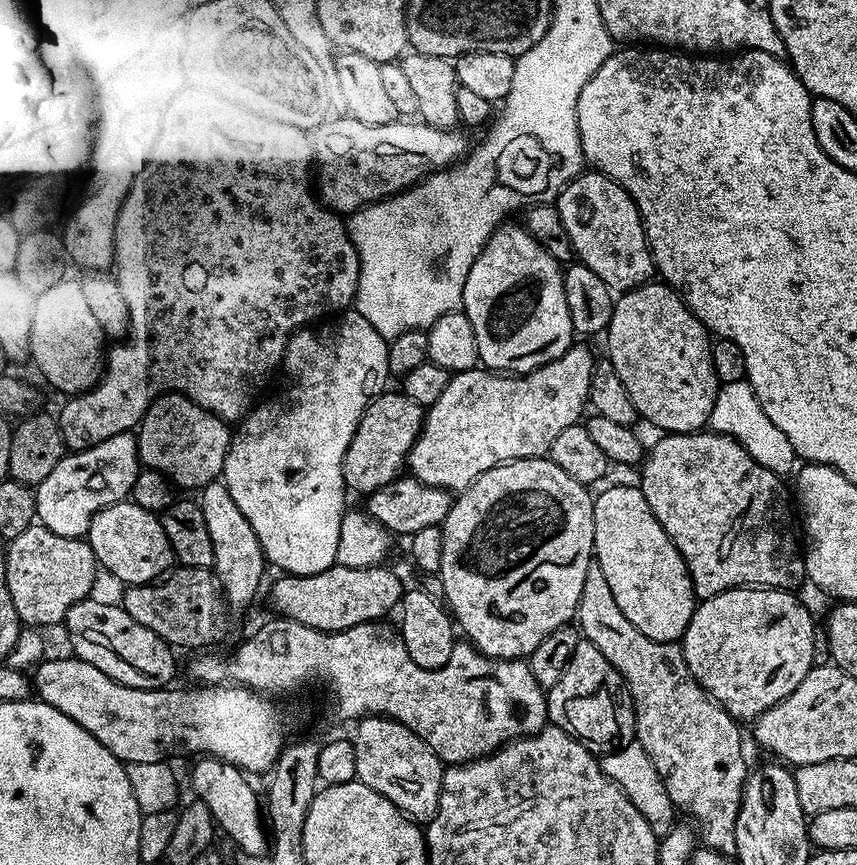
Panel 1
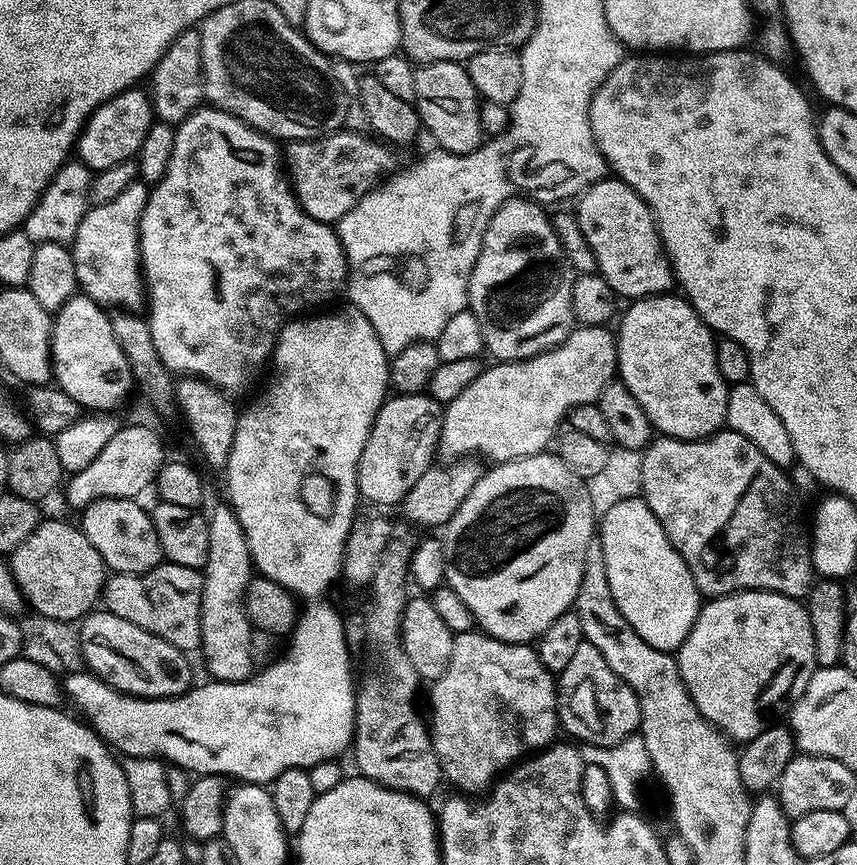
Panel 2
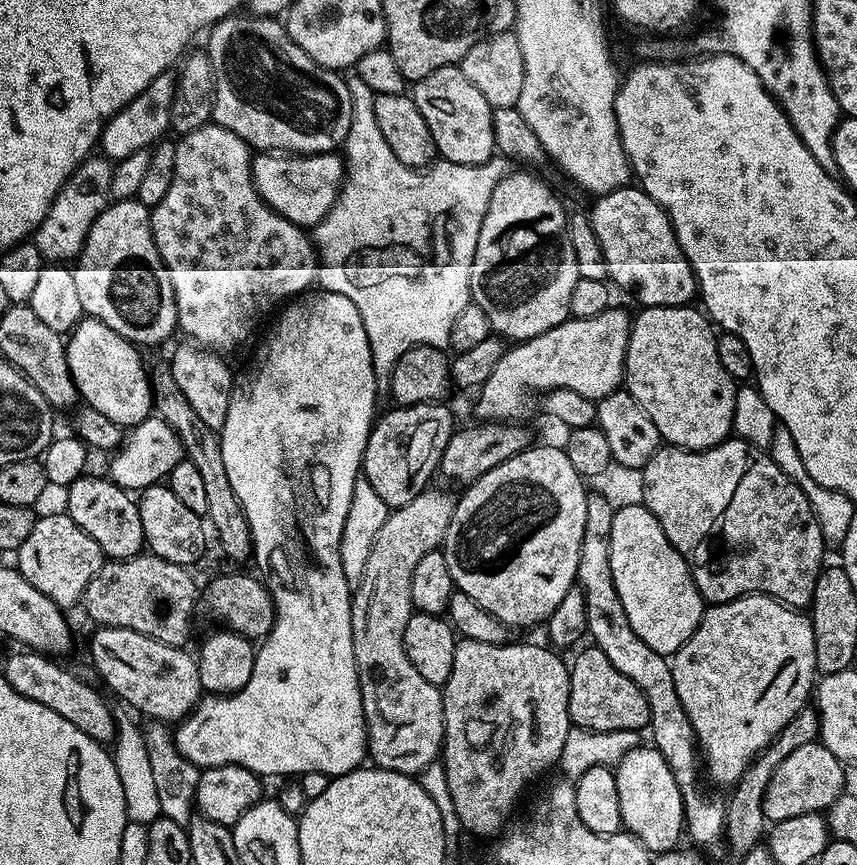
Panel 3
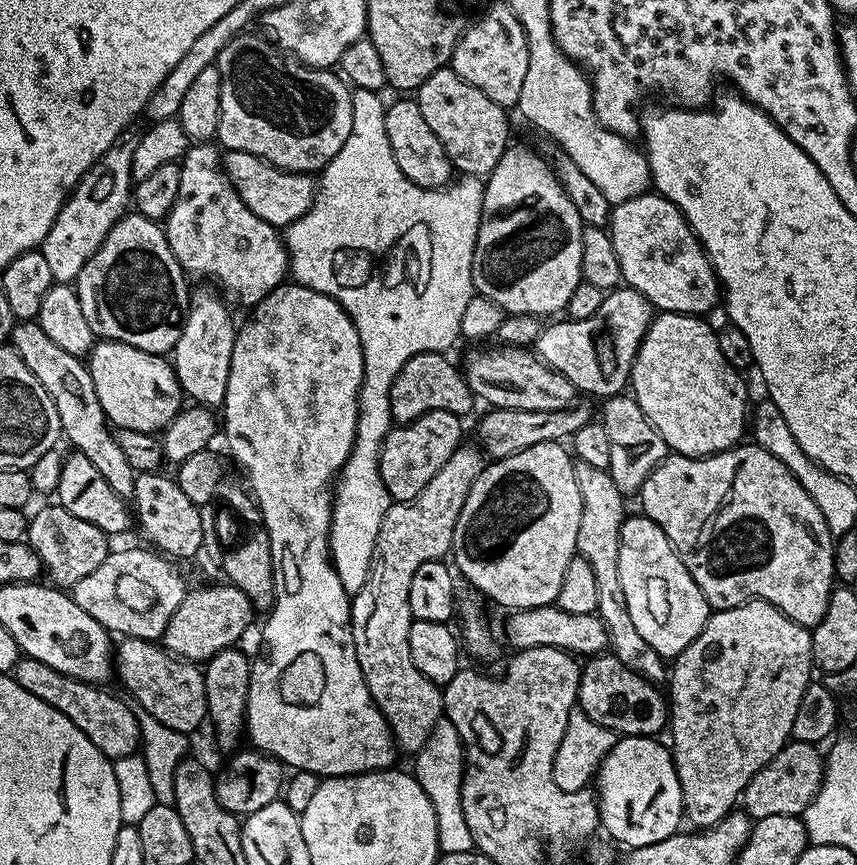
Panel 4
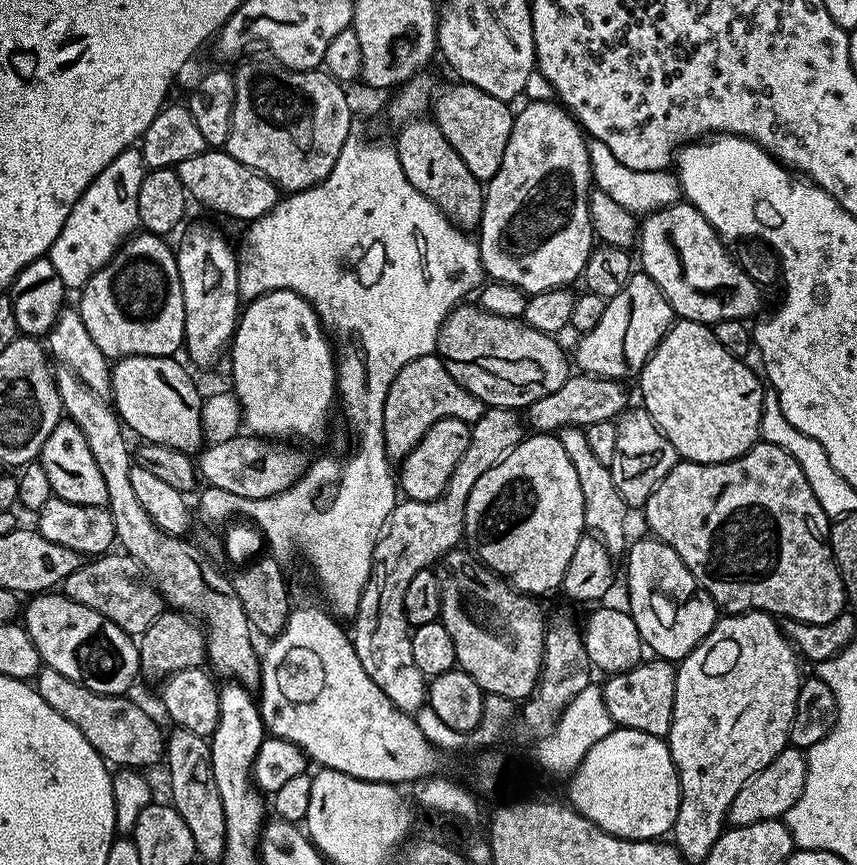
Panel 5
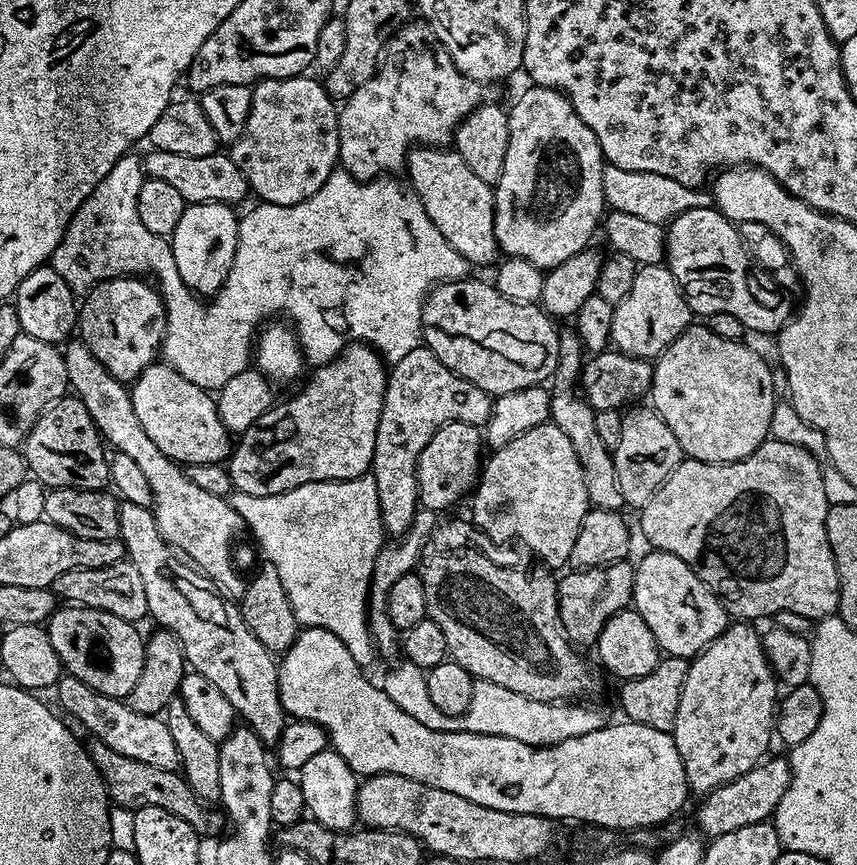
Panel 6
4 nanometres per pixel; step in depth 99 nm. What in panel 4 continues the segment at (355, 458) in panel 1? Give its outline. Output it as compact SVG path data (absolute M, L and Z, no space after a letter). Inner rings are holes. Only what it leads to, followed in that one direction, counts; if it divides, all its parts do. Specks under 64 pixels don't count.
M434 410L389 430L380 451L380 473L393 501L413 500L424 489L426 482L430 482L430 478L442 470L446 458L450 458L450 454L461 447L460 424L461 417L455 416L453 412Z

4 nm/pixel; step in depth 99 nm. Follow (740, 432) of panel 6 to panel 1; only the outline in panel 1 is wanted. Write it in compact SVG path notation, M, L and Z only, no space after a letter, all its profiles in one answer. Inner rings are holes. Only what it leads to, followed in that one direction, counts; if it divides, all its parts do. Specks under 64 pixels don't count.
M649 282L640 285L639 288L629 288L623 293L624 296L615 301L612 306L612 317L606 329L606 337L608 336L608 356L612 368L618 374L618 378L622 382L622 386L626 388L626 394L630 394L630 398L634 402L637 413L641 417L644 416L652 424L657 424L658 427L664 428L665 433L671 434L674 432L698 432L707 425L710 414L714 410L714 398L716 397L716 390L718 381L716 379L716 368L712 364L712 344L710 343L710 333L700 319L685 306L684 301L681 300L680 295L669 288L663 282Z

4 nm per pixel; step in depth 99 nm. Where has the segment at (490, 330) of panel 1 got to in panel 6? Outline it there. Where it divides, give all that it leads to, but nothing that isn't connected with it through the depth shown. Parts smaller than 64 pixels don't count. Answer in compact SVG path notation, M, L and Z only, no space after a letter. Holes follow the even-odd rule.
M528 86L513 102L508 114L508 145L502 174L494 185L496 209L494 234L499 251L505 257L529 260L541 270L549 270L574 254L587 249L592 235L597 235L606 212L602 174L606 161L598 146L598 138L574 110L574 106L557 88Z

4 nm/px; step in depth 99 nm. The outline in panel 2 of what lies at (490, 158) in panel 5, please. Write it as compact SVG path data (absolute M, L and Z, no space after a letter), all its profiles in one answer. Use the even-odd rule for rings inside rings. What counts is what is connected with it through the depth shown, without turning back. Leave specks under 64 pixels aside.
M455 60L446 62L434 62L425 64L415 69L414 94L416 113L420 116L420 122L425 133L436 139L435 147L445 152L453 152L459 156L465 156L479 148L482 143L482 133L480 131L480 105L481 97L476 95L474 82L470 82L470 74L463 63Z

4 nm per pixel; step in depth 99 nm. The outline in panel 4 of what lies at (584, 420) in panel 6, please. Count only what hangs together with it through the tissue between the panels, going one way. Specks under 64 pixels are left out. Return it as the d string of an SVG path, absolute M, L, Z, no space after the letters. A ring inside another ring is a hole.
M575 461L576 469L574 478L578 482L578 494L582 494L582 522L578 522L578 542L576 551L583 560L590 562L590 570L594 570L594 579L598 581L598 606L596 612L600 621L606 626L608 631L608 642L611 655L616 656L630 670L637 672L639 676L645 676L647 680L653 682L667 681L670 676L670 668L665 657L659 656L657 652L638 634L633 620L630 619L630 609L626 607L626 594L622 590L622 577L618 575L618 546L620 545L620 531L626 519L624 512L624 500L626 493L618 490L614 478L609 474L608 469L598 466L586 466L586 462Z

